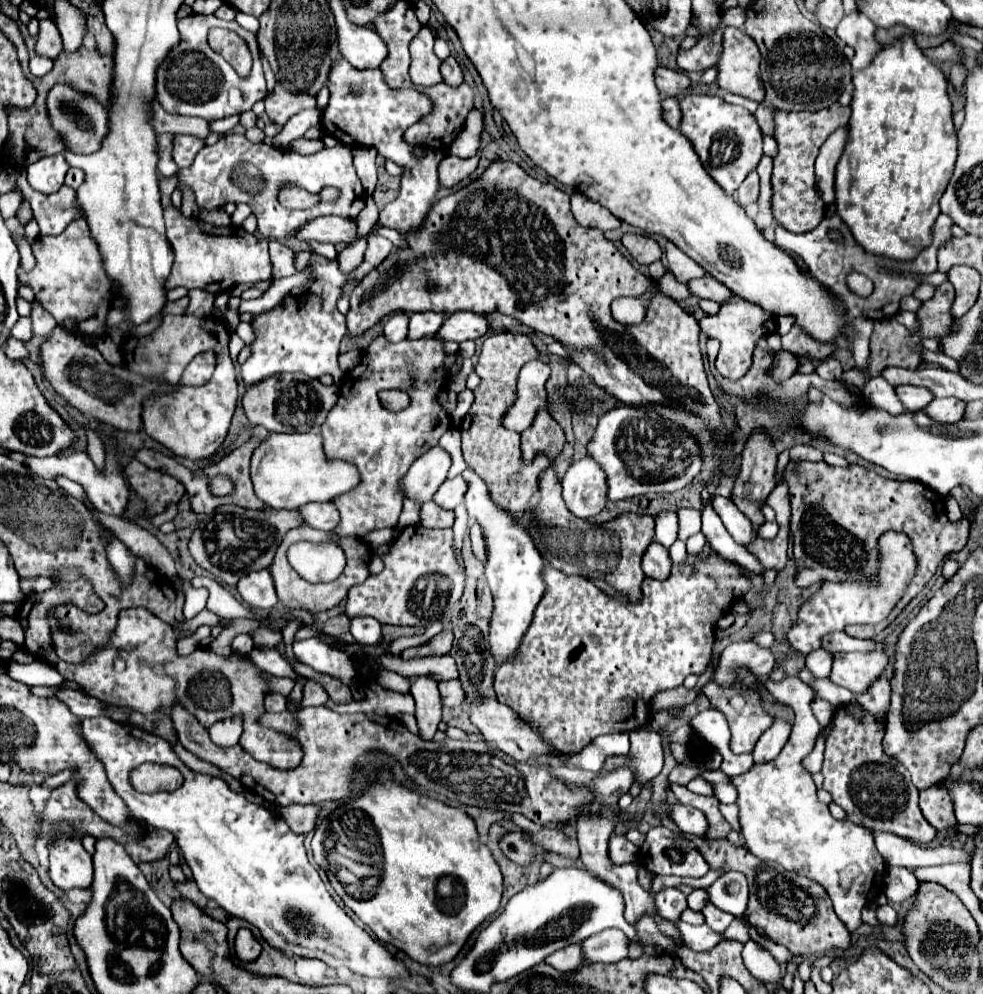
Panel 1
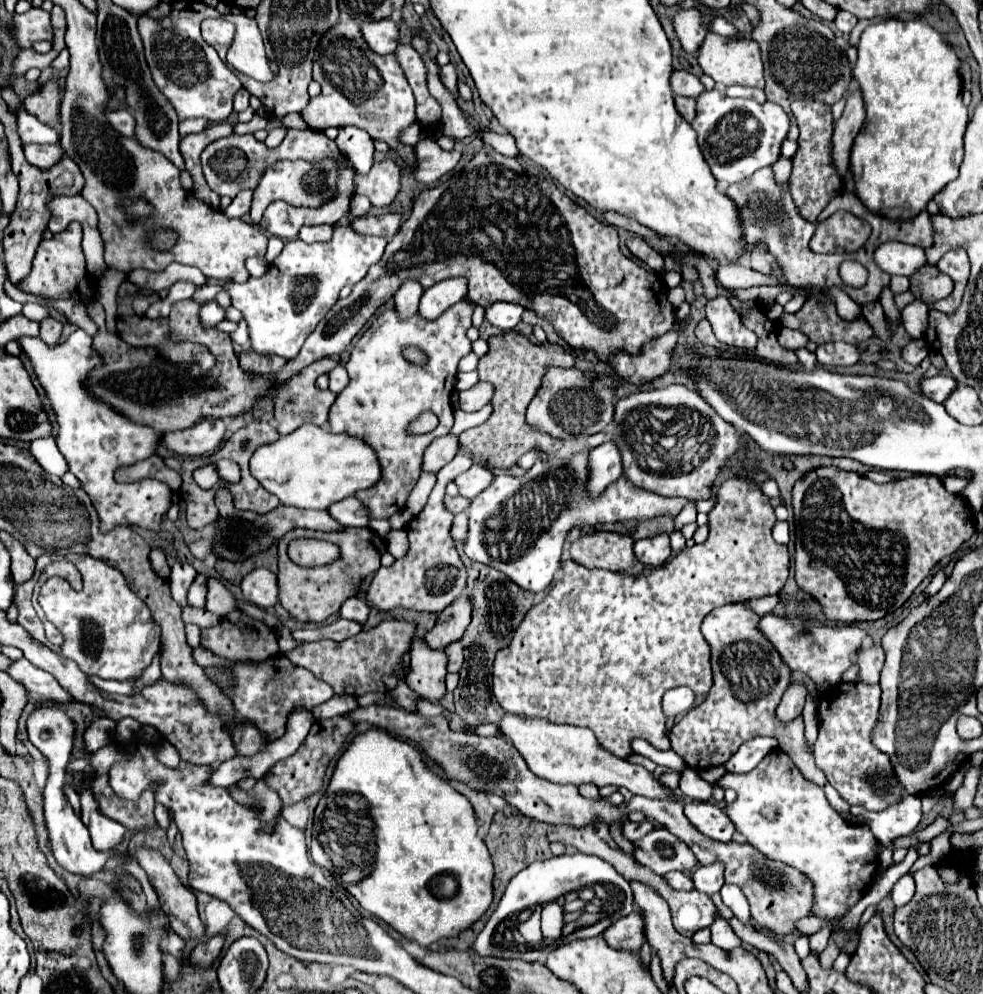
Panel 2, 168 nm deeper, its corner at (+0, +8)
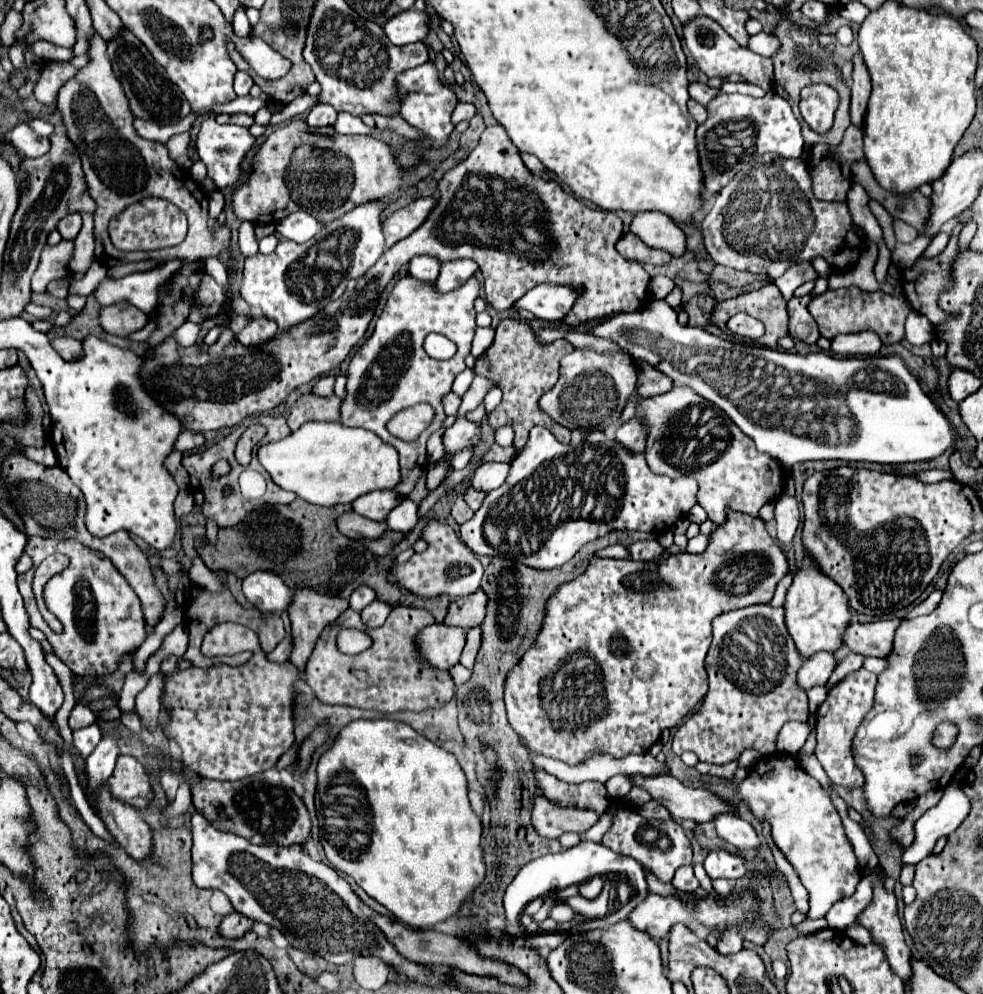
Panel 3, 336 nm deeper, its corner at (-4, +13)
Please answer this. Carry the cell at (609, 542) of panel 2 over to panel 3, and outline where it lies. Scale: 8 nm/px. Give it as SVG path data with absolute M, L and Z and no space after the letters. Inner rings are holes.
M609 545L609 547L605 547L605 549L601 549L601 551L597 551L595 553L597 557L609 557L609 559L629 559L631 555L629 555L629 549L627 547L623 547L623 545Z

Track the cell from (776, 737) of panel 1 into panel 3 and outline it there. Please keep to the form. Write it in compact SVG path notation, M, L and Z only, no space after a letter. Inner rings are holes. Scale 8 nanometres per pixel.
M817 653L815 657L807 659L803 663L803 667L799 669L797 673L797 685L803 689L803 691L809 691L811 687L817 687L817 685L825 685L831 671L835 669L835 655L833 653Z

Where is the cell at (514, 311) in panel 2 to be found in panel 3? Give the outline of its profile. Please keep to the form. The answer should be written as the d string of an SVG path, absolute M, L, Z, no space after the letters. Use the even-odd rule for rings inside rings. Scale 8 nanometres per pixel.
M539 285L527 291L519 301L513 303L513 311L527 309L535 313L535 317L545 321L561 321L565 313L575 303L575 291L571 287L559 287L559 285Z

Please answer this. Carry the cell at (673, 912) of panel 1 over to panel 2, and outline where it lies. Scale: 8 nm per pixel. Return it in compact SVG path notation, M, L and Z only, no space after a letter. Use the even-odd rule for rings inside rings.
M669 872L665 874L665 880L675 888L675 890L693 890L693 880L685 872Z

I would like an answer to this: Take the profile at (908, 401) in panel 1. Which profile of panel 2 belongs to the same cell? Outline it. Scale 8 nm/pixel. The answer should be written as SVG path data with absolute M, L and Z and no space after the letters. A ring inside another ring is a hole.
M937 374L933 378L925 378L921 382L921 388L923 388L923 394L929 396L931 400L945 402L951 396L951 392L957 388L957 382L949 374Z

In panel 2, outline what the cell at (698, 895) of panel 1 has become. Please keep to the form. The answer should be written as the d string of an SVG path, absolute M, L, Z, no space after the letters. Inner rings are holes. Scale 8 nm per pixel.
M713 862L709 866L699 866L693 874L693 882L695 882L695 888L699 892L705 892L705 894L715 894L721 890L721 886L725 884L723 880L723 870L725 866L721 862Z

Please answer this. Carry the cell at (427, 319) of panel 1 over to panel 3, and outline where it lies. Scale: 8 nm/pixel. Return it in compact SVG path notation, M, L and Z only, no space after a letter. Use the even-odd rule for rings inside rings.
M457 259L457 261L443 263L441 271L439 271L439 277L435 281L435 289L439 293L449 293L451 289L457 289L469 277L473 277L475 271L477 271L477 265L471 259Z

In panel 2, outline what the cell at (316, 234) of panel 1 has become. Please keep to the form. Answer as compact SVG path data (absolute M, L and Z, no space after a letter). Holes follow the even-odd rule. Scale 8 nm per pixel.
M381 214L381 216L355 218L351 226L353 226L355 232L383 236L383 238L391 240L397 234L397 230L401 228L401 224L403 224L403 216L401 214Z

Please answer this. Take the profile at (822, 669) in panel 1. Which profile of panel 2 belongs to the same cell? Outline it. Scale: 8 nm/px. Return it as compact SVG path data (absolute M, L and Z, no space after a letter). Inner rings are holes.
M807 695L803 708L803 718L805 718L805 740L807 740L807 748L811 750L811 746L817 740L817 706L814 704L813 696Z

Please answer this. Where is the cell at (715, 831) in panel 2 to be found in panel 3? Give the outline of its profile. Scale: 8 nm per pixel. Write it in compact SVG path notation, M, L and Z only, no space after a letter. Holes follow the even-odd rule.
M719 813L719 817L713 819L713 825L721 839L741 851L753 851L759 847L759 837L755 835L755 829L733 813Z

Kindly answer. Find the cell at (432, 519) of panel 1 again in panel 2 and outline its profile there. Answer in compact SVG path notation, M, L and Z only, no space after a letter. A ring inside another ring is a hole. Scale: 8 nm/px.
M447 496L447 498L445 498L445 506L447 506L447 510L451 510L453 514L459 514L459 512L467 510L469 504L471 504L471 500L467 500L467 498L463 498L463 496L455 496L455 498Z

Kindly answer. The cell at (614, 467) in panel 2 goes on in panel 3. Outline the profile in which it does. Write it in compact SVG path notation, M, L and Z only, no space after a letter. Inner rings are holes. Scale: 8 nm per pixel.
M633 417L631 421L619 425L615 441L619 441L619 445L623 445L629 453L641 453L645 449L645 427L641 419Z

